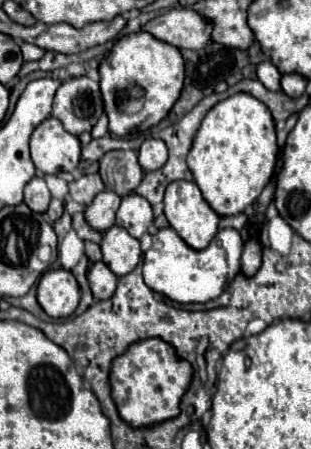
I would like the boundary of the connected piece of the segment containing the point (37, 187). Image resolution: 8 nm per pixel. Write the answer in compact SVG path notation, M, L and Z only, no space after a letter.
M33 178L27 186L25 186L25 204L33 210L33 212L45 212L49 206L51 194L49 188L45 184L43 178Z

